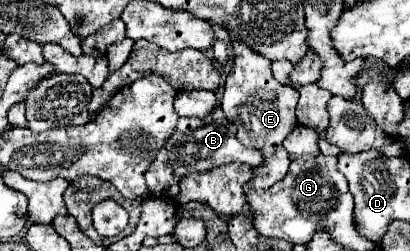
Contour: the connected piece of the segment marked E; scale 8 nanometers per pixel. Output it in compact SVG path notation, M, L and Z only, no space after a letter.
M230 31L230 41L234 47L234 67L224 85L222 109L224 115L238 127L238 139L242 143L262 143L262 153L266 157L266 163L254 169L256 177L248 185L268 189L288 173L290 159L288 153L284 151L282 141L294 131L298 123L294 111L300 93L292 87L284 87L282 83L278 83L272 77L270 61L252 51L248 45L240 43L240 39L232 39L232 31Z

